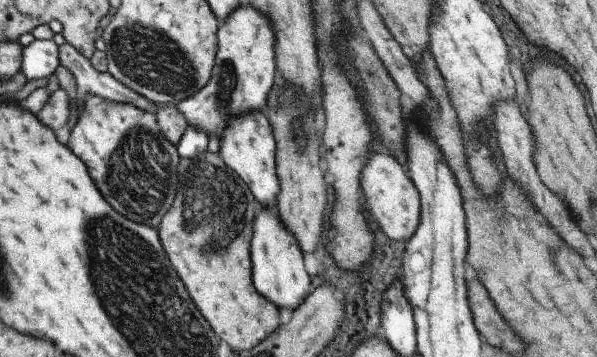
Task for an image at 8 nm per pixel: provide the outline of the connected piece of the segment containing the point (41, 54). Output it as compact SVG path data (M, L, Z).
M35 39L22 50L21 71L27 80L43 80L56 71L60 65L59 46L53 39Z

